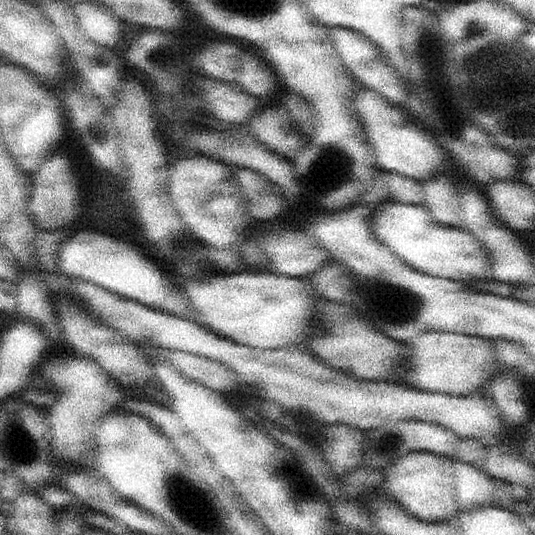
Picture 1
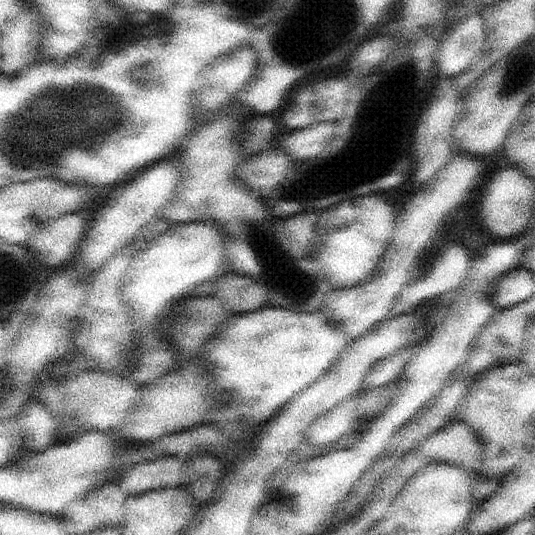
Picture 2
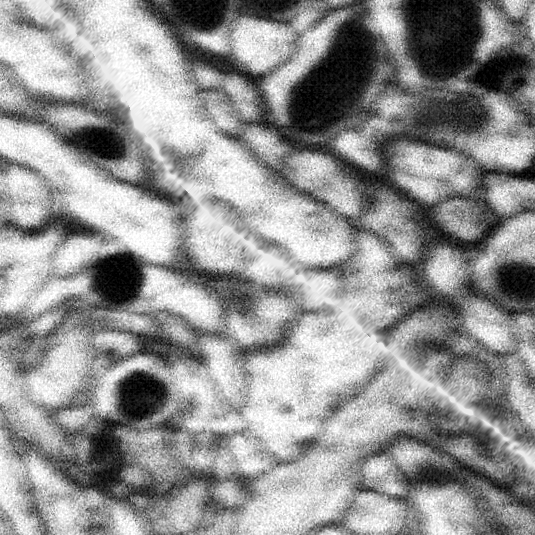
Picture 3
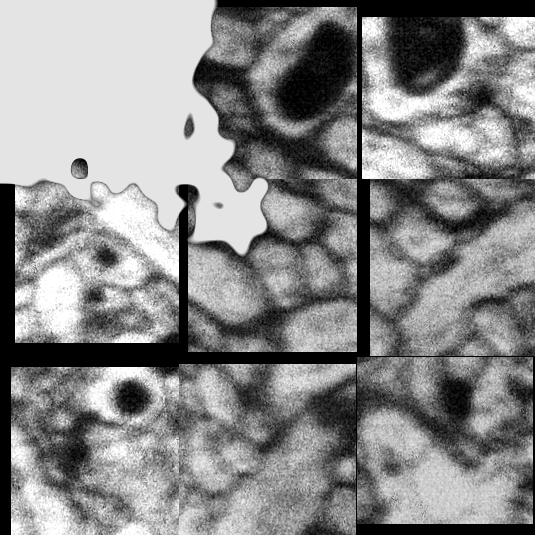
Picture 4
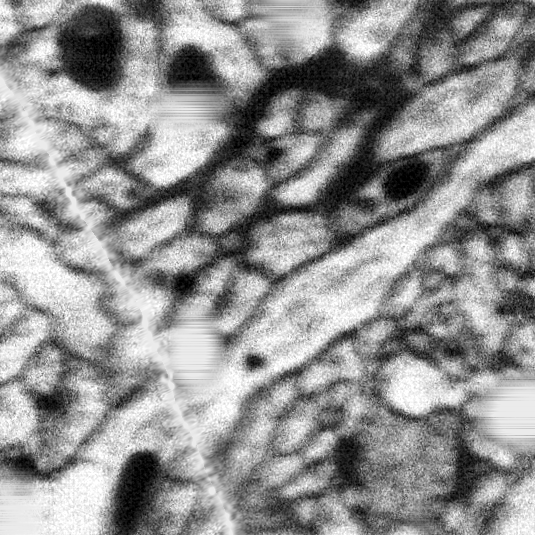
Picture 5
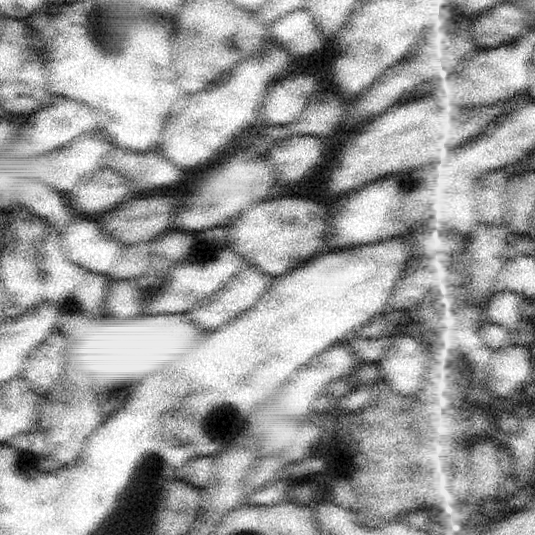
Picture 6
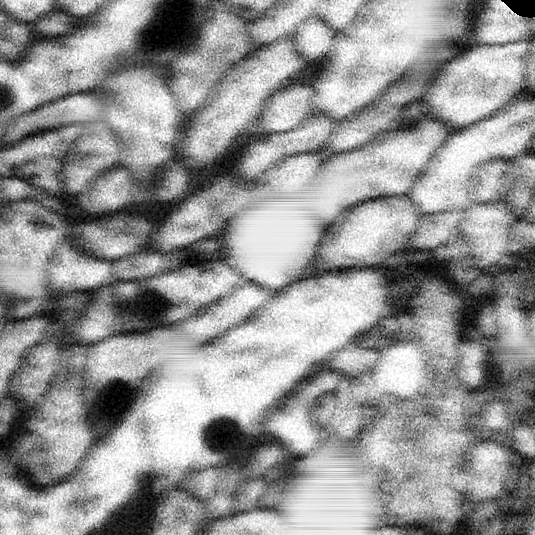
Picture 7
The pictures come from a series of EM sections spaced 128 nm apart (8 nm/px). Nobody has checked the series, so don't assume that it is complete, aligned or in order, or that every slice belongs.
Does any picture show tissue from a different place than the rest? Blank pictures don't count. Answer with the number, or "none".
none

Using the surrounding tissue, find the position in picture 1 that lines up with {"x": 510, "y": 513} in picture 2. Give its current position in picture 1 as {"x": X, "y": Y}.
{"x": 64, "y": 482}

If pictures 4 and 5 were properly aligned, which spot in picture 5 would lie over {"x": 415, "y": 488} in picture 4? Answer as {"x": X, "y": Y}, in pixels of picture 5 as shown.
{"x": 101, "y": 503}

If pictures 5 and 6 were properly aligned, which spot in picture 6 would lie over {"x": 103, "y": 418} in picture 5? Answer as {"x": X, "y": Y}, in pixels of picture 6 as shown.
{"x": 107, "y": 414}

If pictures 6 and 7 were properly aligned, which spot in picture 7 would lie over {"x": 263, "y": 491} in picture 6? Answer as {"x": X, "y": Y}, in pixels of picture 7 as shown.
{"x": 258, "y": 502}

